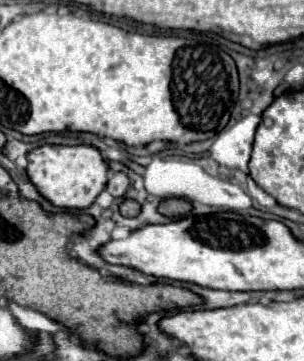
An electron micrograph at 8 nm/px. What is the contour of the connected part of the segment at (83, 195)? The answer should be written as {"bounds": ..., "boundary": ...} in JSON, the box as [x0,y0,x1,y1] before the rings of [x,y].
{"bounds":[27,144,109,210],"boundary":[[[45,144],[27,154],[27,176],[39,194],[57,208],[85,210],[107,184],[109,166],[93,146],[51,146]]]}

